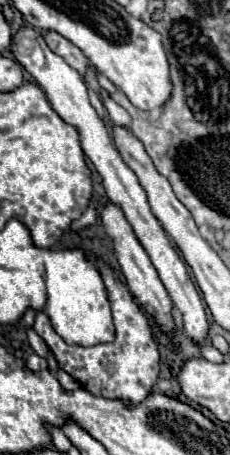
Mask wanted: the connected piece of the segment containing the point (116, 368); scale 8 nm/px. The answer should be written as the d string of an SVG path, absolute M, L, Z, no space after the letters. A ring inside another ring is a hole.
M99 262L99 270L103 274L111 310L113 310L113 322L115 322L115 340L111 344L97 344L97 346L69 346L65 340L51 328L49 318L45 314L35 316L35 332L49 344L53 350L59 368L63 368L67 374L71 374L83 388L93 392L95 396L115 398L123 404L137 406L141 404L155 386L159 378L159 350L153 340L153 330L149 316L133 302L131 292L125 284L117 280L113 270L109 270L105 264Z

